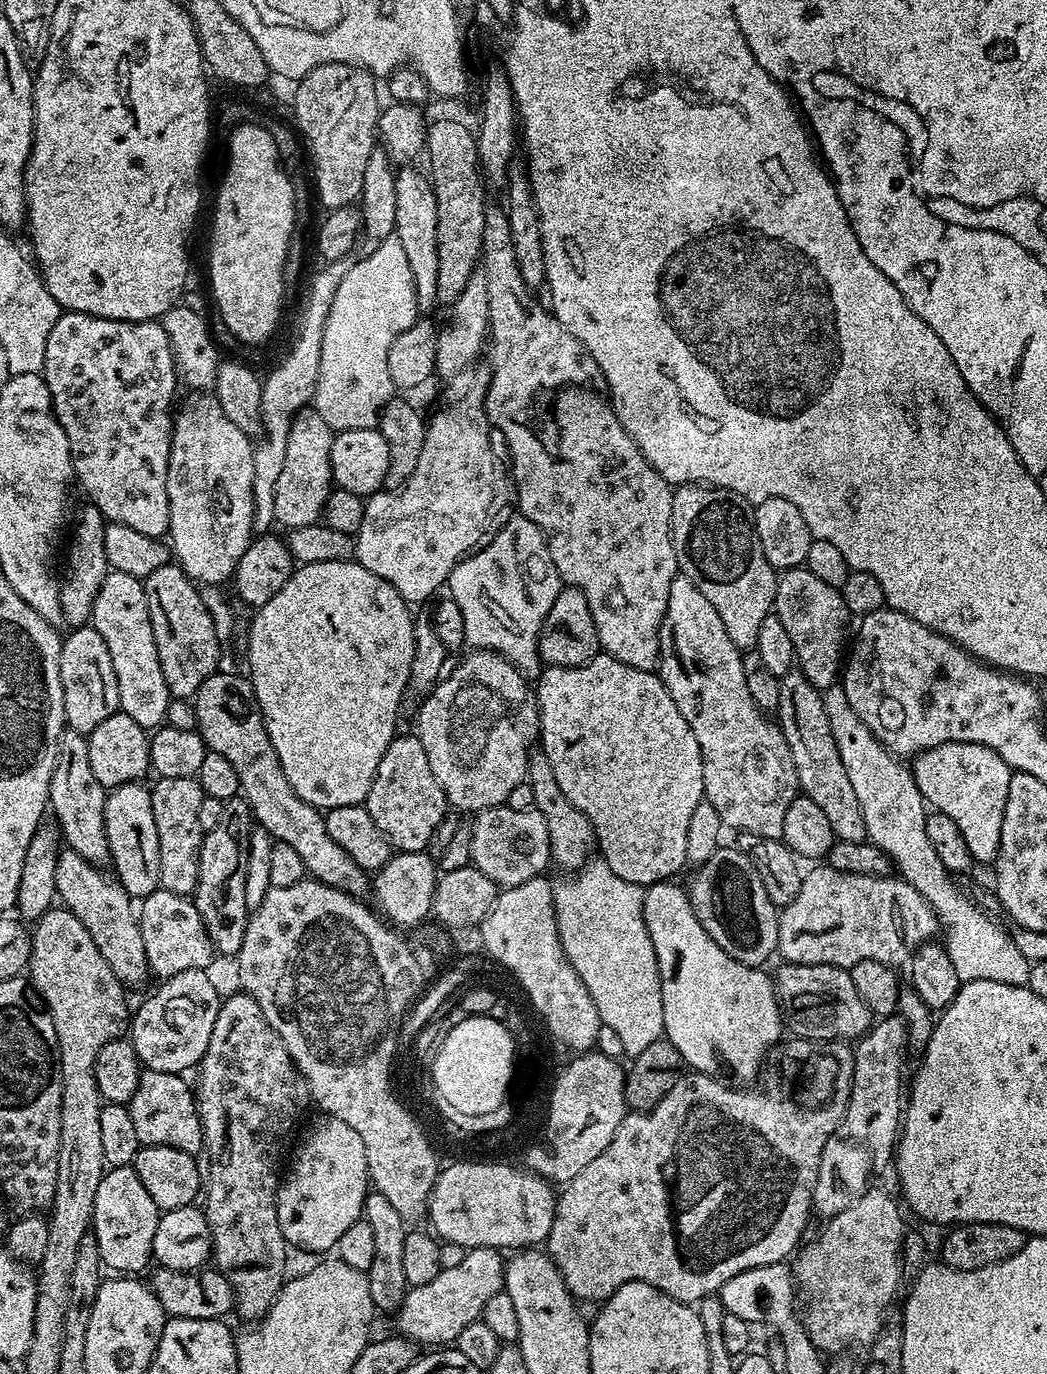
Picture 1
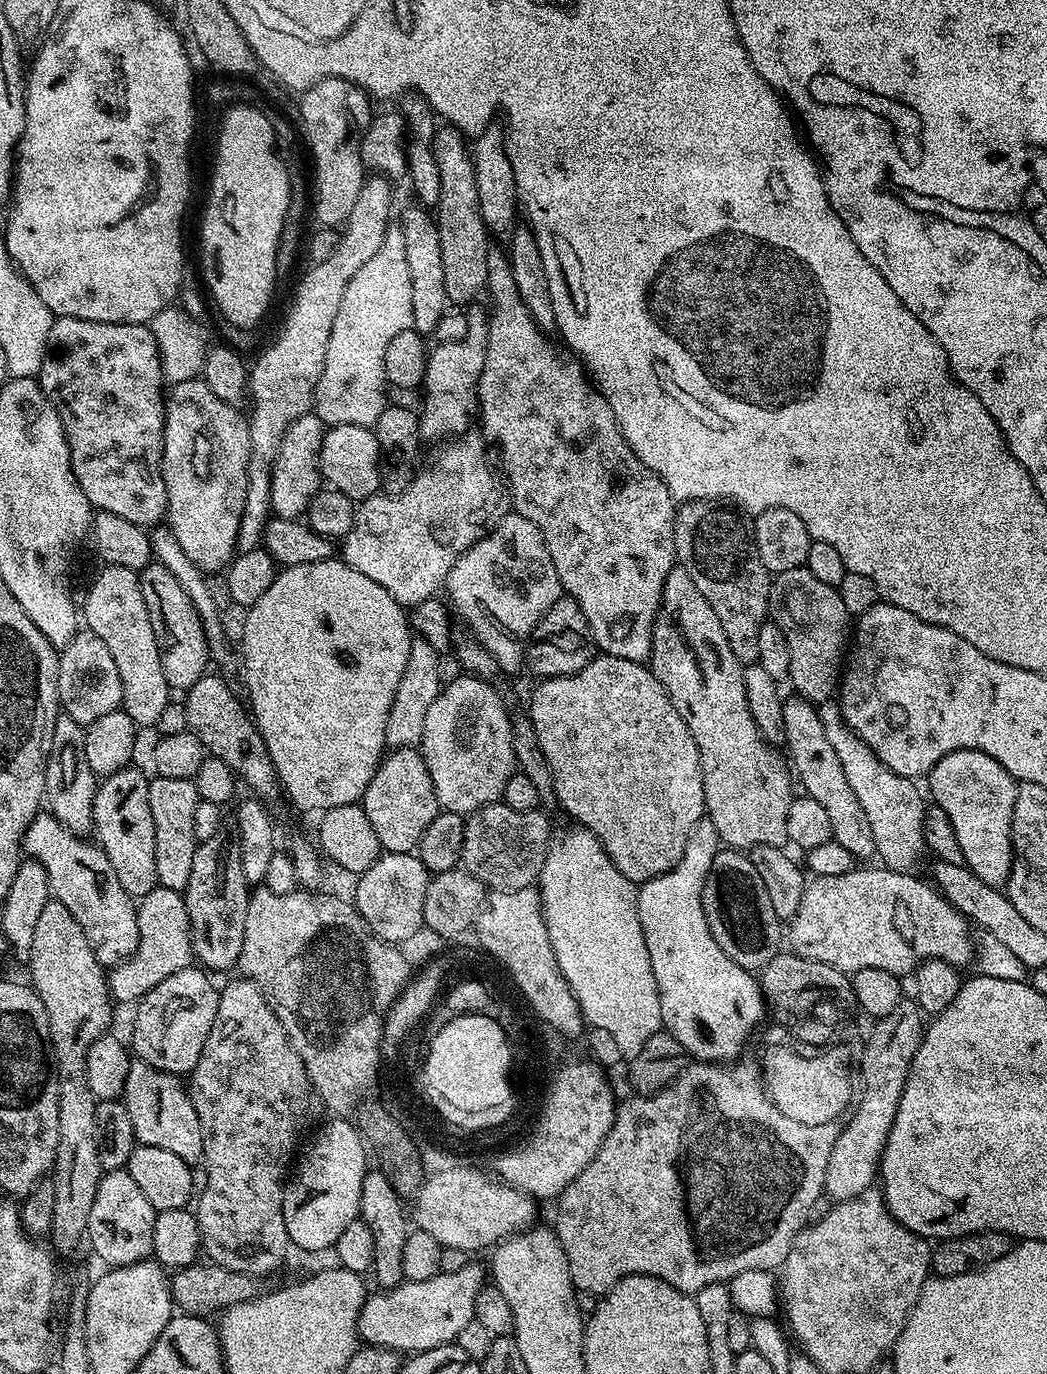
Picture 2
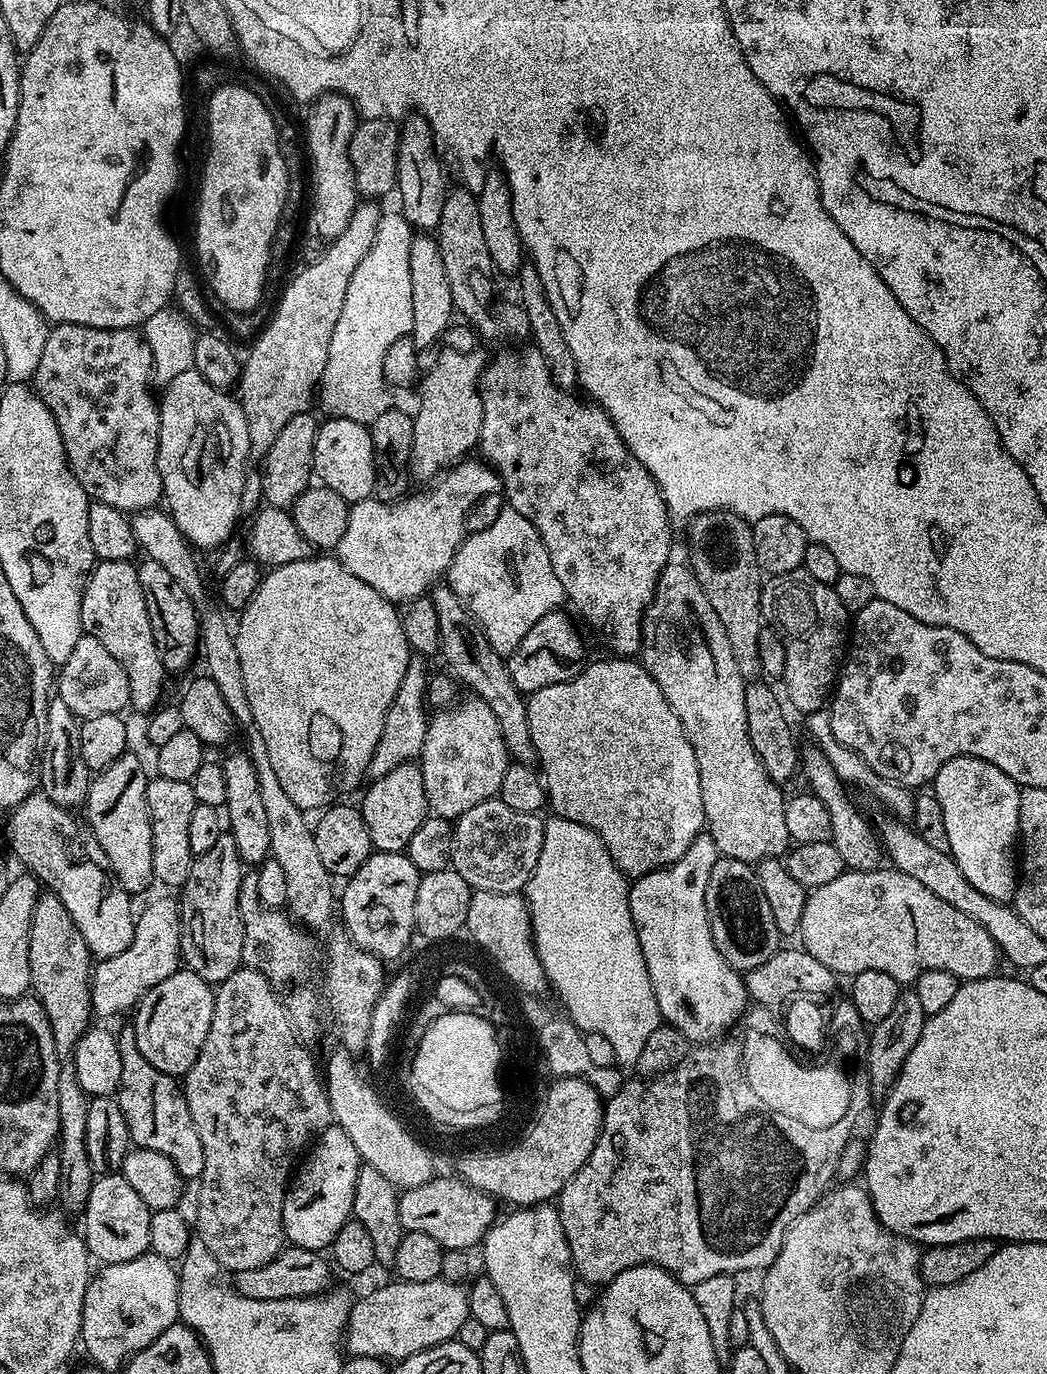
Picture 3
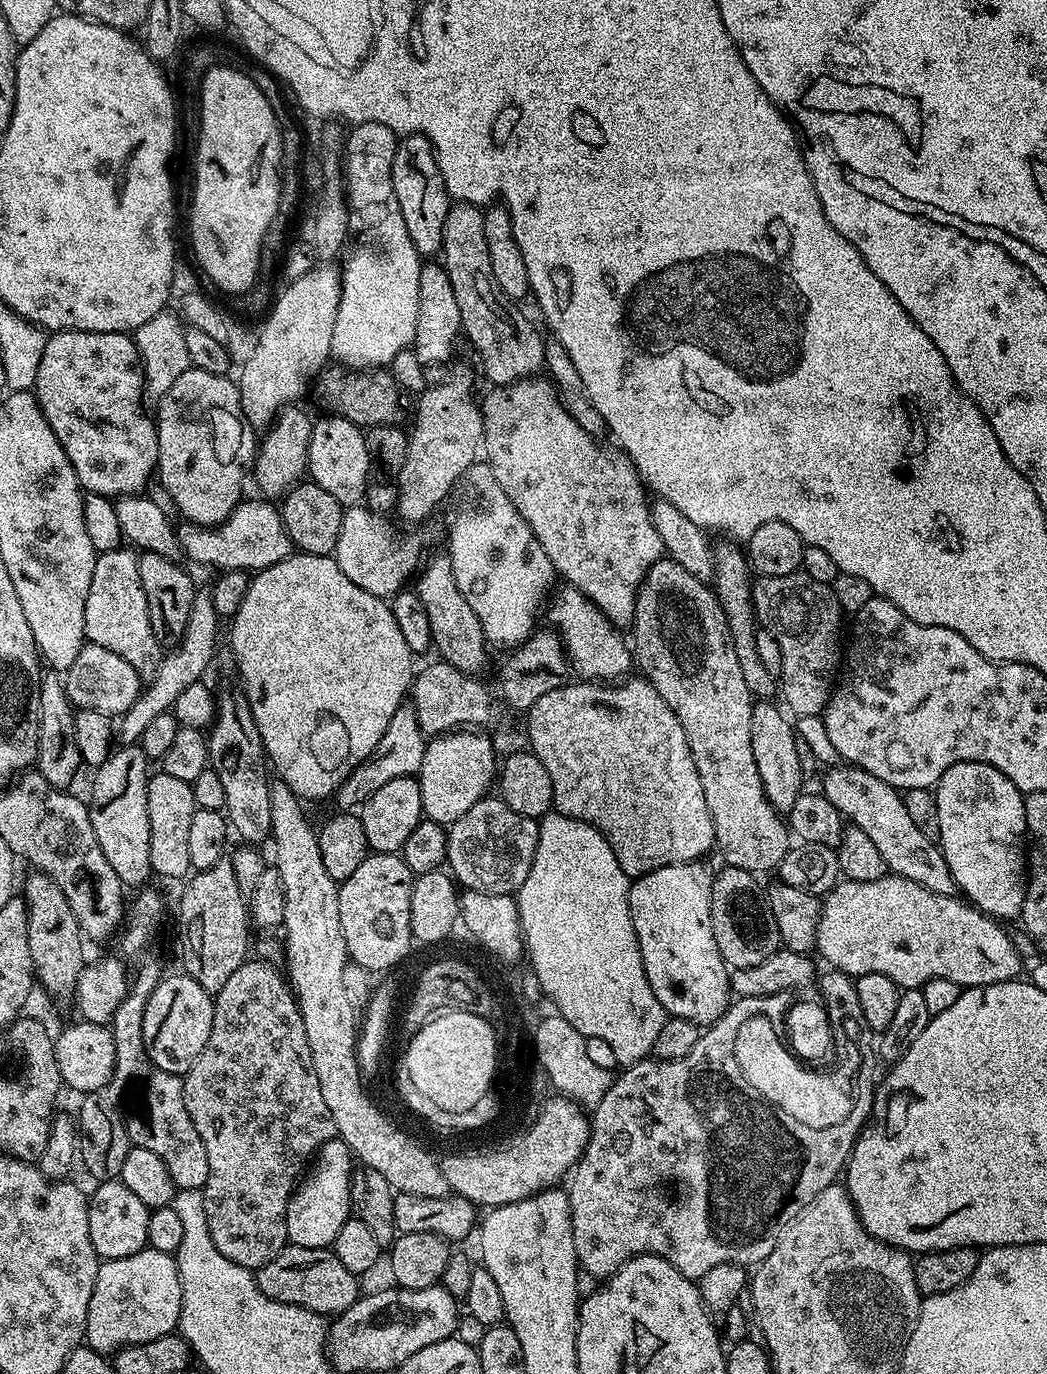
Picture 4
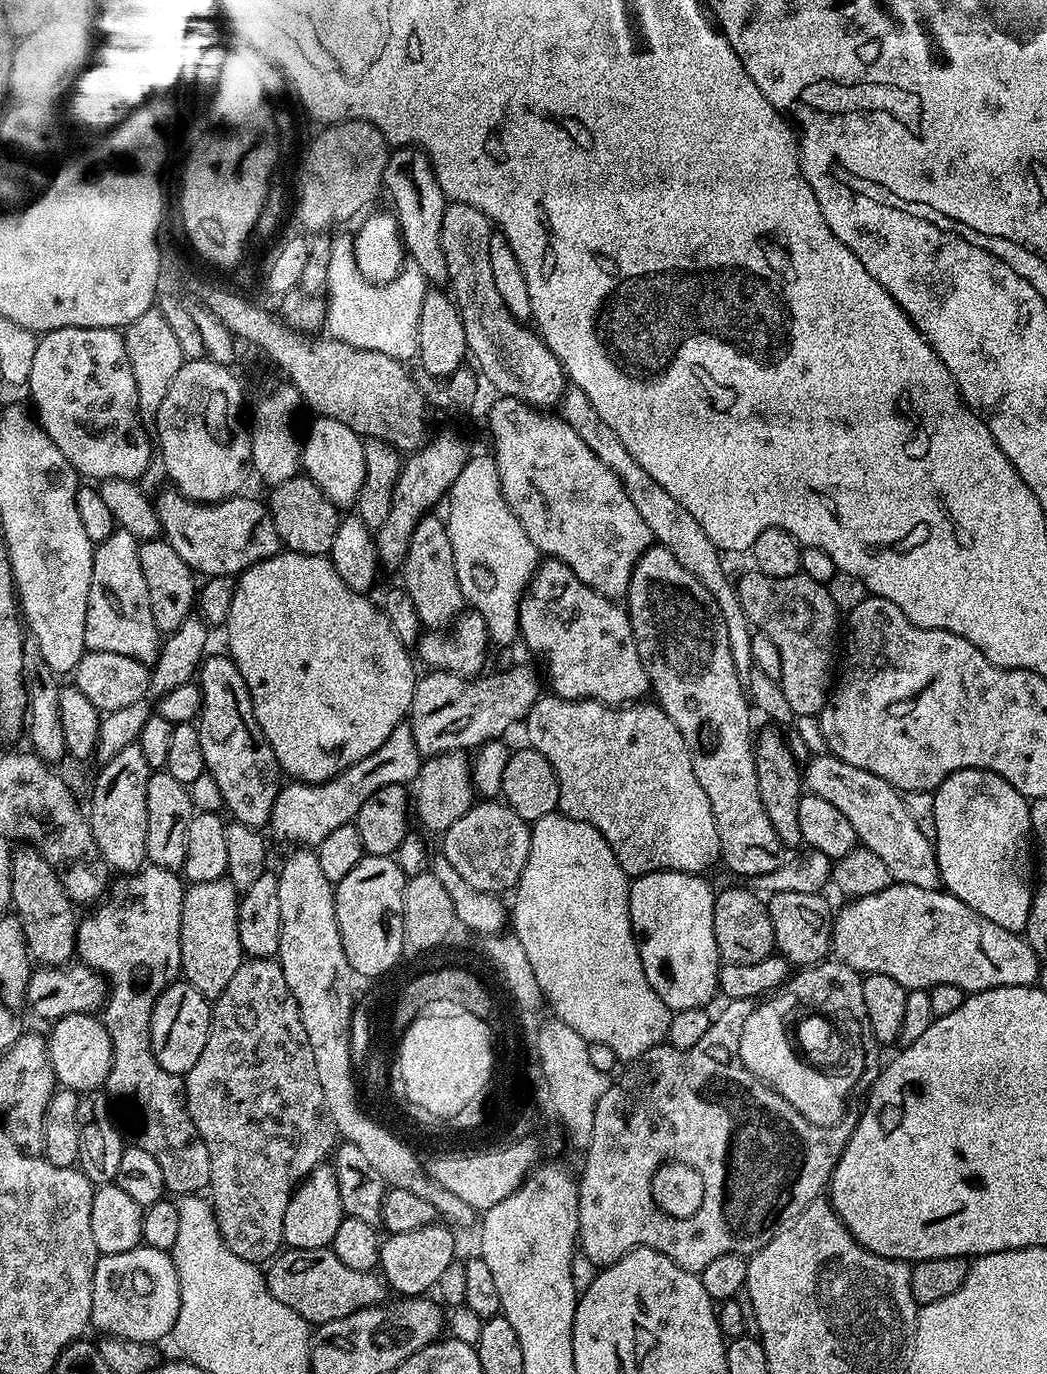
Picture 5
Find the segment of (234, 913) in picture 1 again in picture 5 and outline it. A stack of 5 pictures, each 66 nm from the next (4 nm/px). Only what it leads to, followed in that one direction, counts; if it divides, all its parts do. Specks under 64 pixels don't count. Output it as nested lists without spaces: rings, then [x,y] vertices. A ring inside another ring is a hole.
[[[225,878],[188,884],[182,902],[180,927],[180,971],[183,979],[209,1002],[215,1002],[234,978],[234,970],[245,959],[238,938],[240,896]]]

